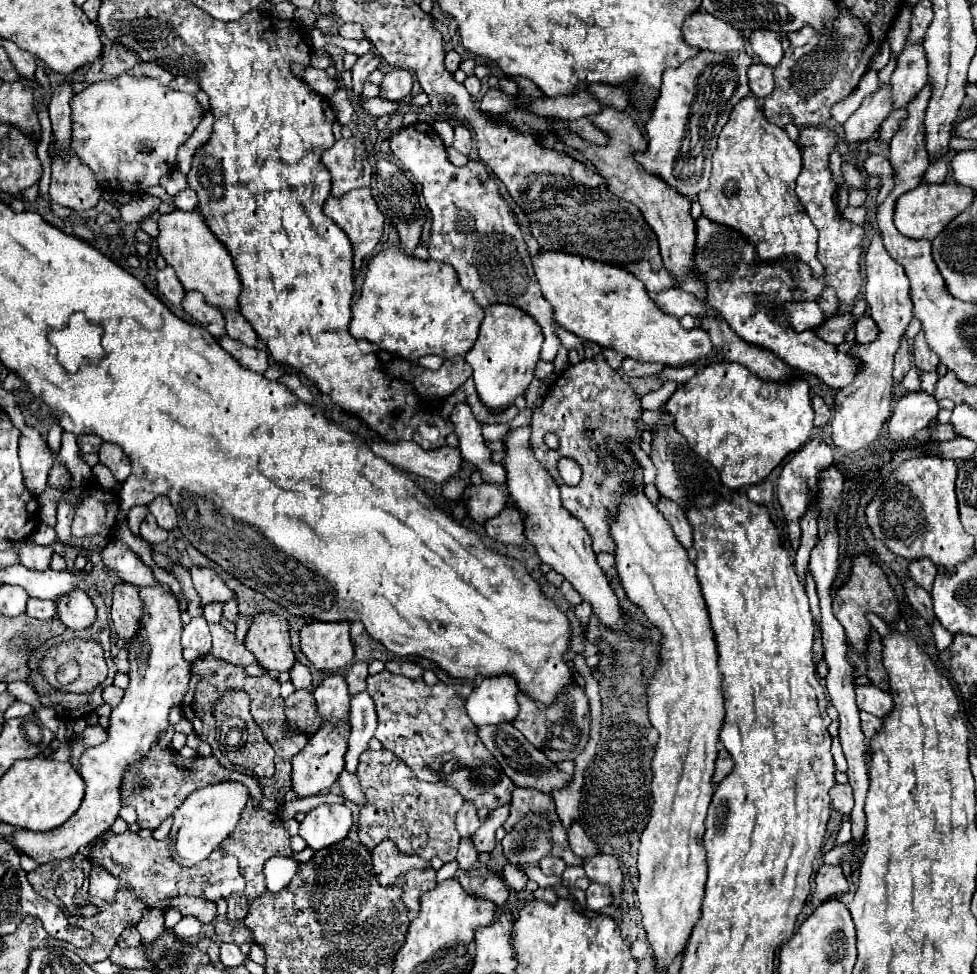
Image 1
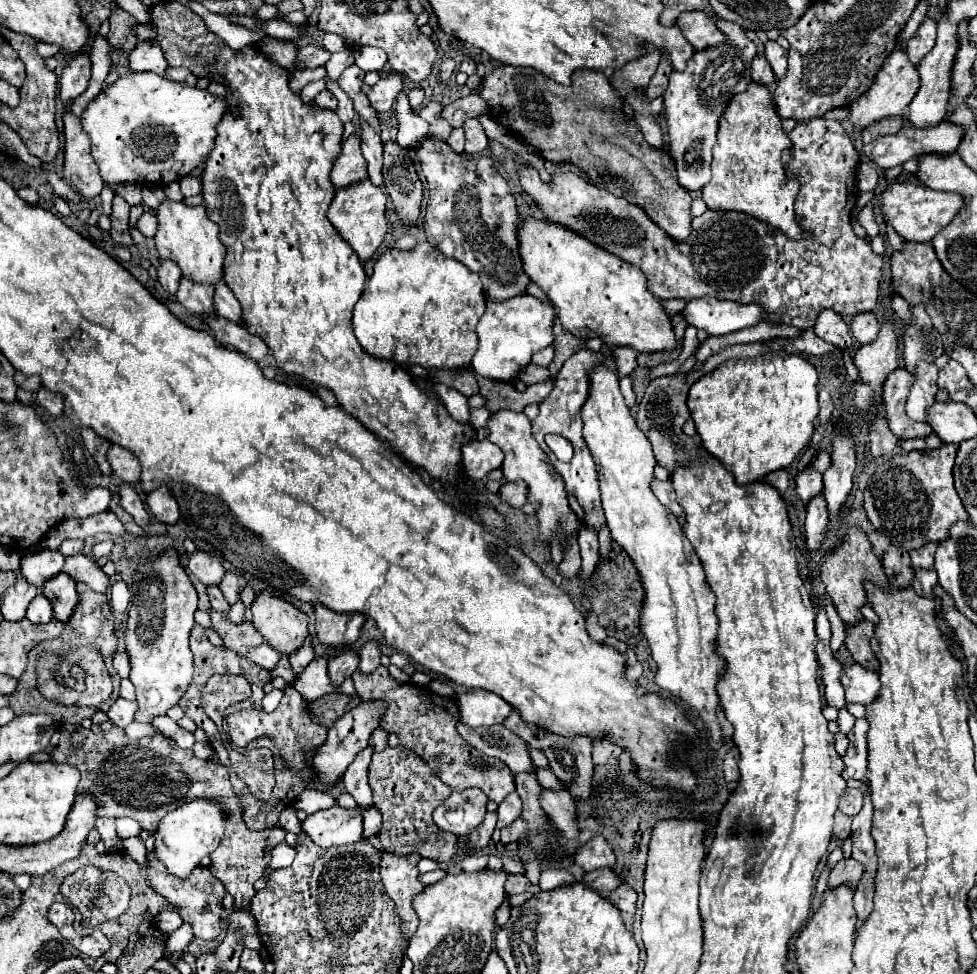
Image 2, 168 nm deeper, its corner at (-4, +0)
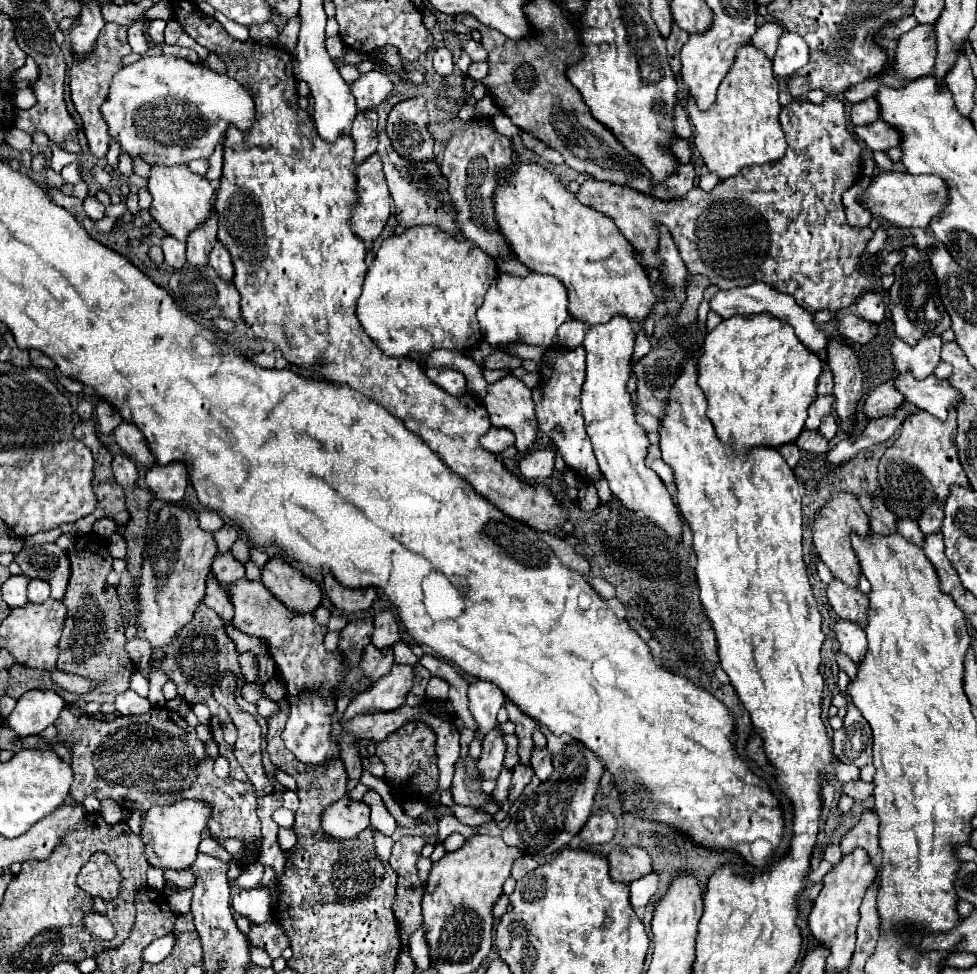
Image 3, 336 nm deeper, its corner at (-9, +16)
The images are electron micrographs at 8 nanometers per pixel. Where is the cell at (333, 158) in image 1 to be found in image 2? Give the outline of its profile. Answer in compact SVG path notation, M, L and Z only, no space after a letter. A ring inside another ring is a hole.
M352 134L348 140L342 142L342 154L338 156L332 168L332 184L336 188L344 188L366 178L366 160L360 152L360 136Z

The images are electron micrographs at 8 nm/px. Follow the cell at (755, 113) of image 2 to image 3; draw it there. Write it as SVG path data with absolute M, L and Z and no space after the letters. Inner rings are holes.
M743 46L733 68L717 90L715 104L707 112L701 112L689 98L687 112L693 124L695 148L699 150L709 172L725 180L737 176L745 166L767 164L783 158L787 142L779 124L781 104L777 100L777 92L779 82L775 80L767 56L753 46Z

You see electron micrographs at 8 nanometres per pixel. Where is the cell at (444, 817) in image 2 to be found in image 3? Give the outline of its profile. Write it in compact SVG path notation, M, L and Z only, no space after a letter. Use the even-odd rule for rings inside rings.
M491 730L483 738L483 752L477 760L477 770L481 770L481 776L485 780L497 780L501 768L503 768L503 754L505 754L505 742L503 734L497 730Z

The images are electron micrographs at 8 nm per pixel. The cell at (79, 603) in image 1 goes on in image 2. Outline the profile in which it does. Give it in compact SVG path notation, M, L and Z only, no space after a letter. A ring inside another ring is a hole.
M60 572L52 578L48 578L40 588L42 594L52 602L54 618L60 622L70 620L70 612L74 612L74 602L78 602L74 584L76 584L76 580L72 580L68 574Z

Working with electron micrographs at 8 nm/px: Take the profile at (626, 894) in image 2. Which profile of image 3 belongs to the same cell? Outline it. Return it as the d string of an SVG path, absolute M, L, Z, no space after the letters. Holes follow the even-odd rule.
M649 872L647 876L641 876L639 880L633 880L629 884L629 888L631 888L631 904L633 904L633 908L645 908L649 904L649 900L657 892L657 874Z

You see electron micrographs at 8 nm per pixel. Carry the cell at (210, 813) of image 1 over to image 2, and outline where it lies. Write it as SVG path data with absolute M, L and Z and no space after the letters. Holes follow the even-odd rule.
M194 800L168 812L154 832L156 858L168 868L170 874L178 878L190 876L192 870L200 864L200 860L204 856L210 856L218 848L224 836L224 820L226 816L220 810L220 806L208 800Z

